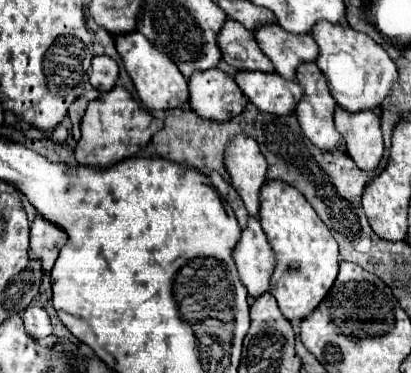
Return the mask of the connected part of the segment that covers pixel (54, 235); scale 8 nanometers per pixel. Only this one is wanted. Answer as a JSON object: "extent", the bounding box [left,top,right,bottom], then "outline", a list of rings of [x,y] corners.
{"extent":[30,215,68,273],"outline":[[[38,215],[30,227],[30,259],[38,259],[42,263],[42,271],[50,273],[52,265],[66,241],[68,241],[68,237],[62,229],[44,221]]]}

